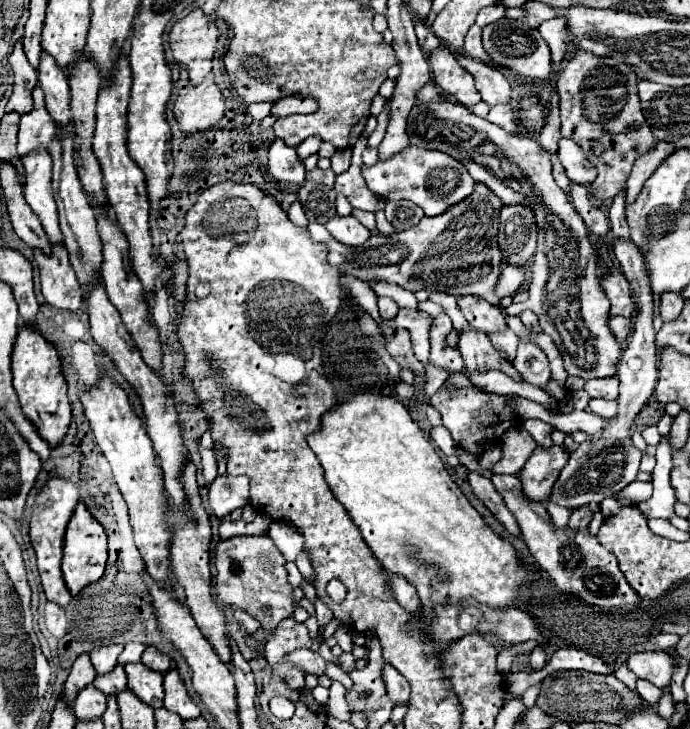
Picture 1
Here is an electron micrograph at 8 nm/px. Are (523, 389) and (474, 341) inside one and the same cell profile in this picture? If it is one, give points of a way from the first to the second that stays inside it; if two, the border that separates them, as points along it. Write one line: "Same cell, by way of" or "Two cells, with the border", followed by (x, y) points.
Two cells, with the border (469, 374), (480, 374), (483, 372), (501, 371), (507, 374), (507, 376), (513, 378), (513, 380), (517, 380), (518, 382), (523, 381)

